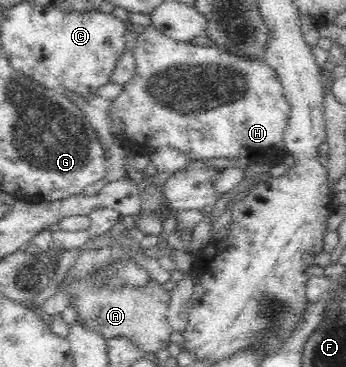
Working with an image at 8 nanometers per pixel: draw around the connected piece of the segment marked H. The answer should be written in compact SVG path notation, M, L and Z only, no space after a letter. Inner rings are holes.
M154 26L144 27L143 31L138 34L136 45L133 48L133 56L135 58L135 74L133 78L121 85L121 91L116 99L111 101L111 109L107 115L107 119L122 121L122 131L117 137L120 143L128 143L128 145L141 145L147 150L153 151L162 147L174 147L186 156L192 162L205 162L209 159L230 159L234 161L234 168L245 170L251 165L273 165L273 161L279 155L279 152L285 151L284 135L290 120L290 104L286 103L286 96L282 90L282 83L276 71L267 64L262 58L242 58L212 46L197 46L190 42L178 42L170 39L160 33Z

